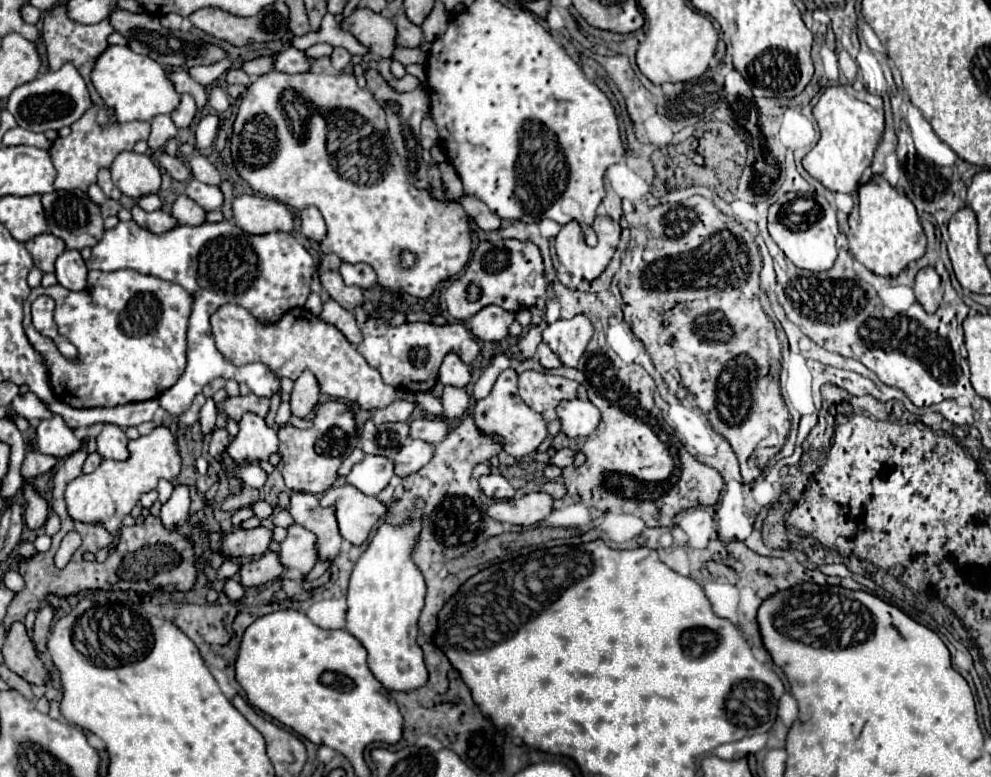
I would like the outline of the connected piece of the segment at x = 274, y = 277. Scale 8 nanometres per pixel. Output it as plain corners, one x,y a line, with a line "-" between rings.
134,220
130,222
118,222
118,226
110,228
104,232
102,242
98,242
92,248
92,256
86,260
86,266
92,270
102,270
102,272
114,272
122,268
132,268
140,274
150,274
162,280
170,280
180,284
190,296
192,296
192,314
188,322
188,348
186,348
186,370
180,374
176,384
162,392
158,396
160,406
168,410
170,414
180,416
190,402
194,400
196,394
202,392
202,388
212,380
212,378
224,378
230,380
234,378
236,382
244,382
254,394
270,398
274,390
278,390
280,380
264,366
264,364
244,364
244,366
234,366
230,364
216,348
214,338
210,334
210,316
226,302
234,302
242,308
246,308
254,318
262,324
272,324
280,320
288,310
292,308
302,308
310,296
310,280
314,272
314,260
306,252
306,248
294,238
292,232
268,232
268,234
248,234
242,232
236,224
230,224
228,220
222,222
202,222
198,226
188,226
188,224
178,224
170,232
164,234
152,234
150,230
138,226

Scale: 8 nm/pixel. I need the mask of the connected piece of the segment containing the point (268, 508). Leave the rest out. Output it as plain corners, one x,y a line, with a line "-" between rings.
258,500
256,504
252,504
252,508
254,508
254,514
256,514
258,518
262,518
262,520
274,514
274,506
268,504
266,500

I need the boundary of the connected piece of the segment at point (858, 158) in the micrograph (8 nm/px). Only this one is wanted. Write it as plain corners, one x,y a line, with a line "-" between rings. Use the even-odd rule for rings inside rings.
830,86
814,106
814,118
822,136
818,144
804,156
802,166
830,192
854,192
860,186
862,172
872,164
874,152
882,138
884,108
876,108
870,102
856,98
854,90
848,86

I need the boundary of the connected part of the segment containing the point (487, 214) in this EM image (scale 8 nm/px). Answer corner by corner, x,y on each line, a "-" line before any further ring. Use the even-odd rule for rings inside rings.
466,194
466,200
462,200
462,206
464,210
470,214
470,218
482,228
482,230
496,230
500,228
502,220
498,216
494,216
486,204
482,204
480,200
474,200
474,196

